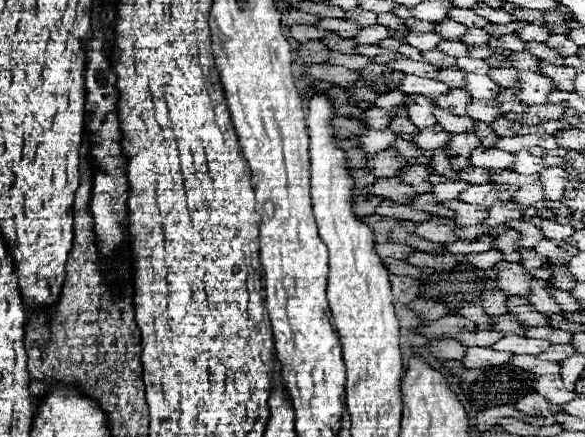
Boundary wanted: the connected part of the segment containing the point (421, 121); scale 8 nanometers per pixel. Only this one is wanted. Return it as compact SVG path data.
M407 96L405 98L405 108L407 108L407 116L409 120L419 128L427 128L427 126L435 126L435 118L433 116L433 102L425 96Z

